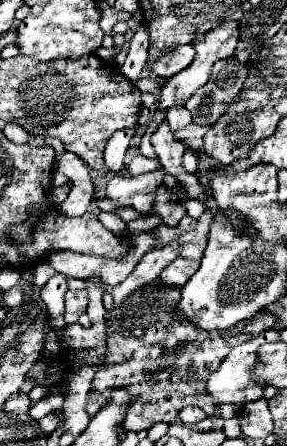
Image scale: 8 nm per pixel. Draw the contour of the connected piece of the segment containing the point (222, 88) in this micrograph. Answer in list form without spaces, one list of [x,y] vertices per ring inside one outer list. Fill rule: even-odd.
[[[234,56],[218,60],[212,66],[210,80],[200,86],[186,102],[194,124],[214,124],[226,110],[226,104],[242,90],[248,68]]]

